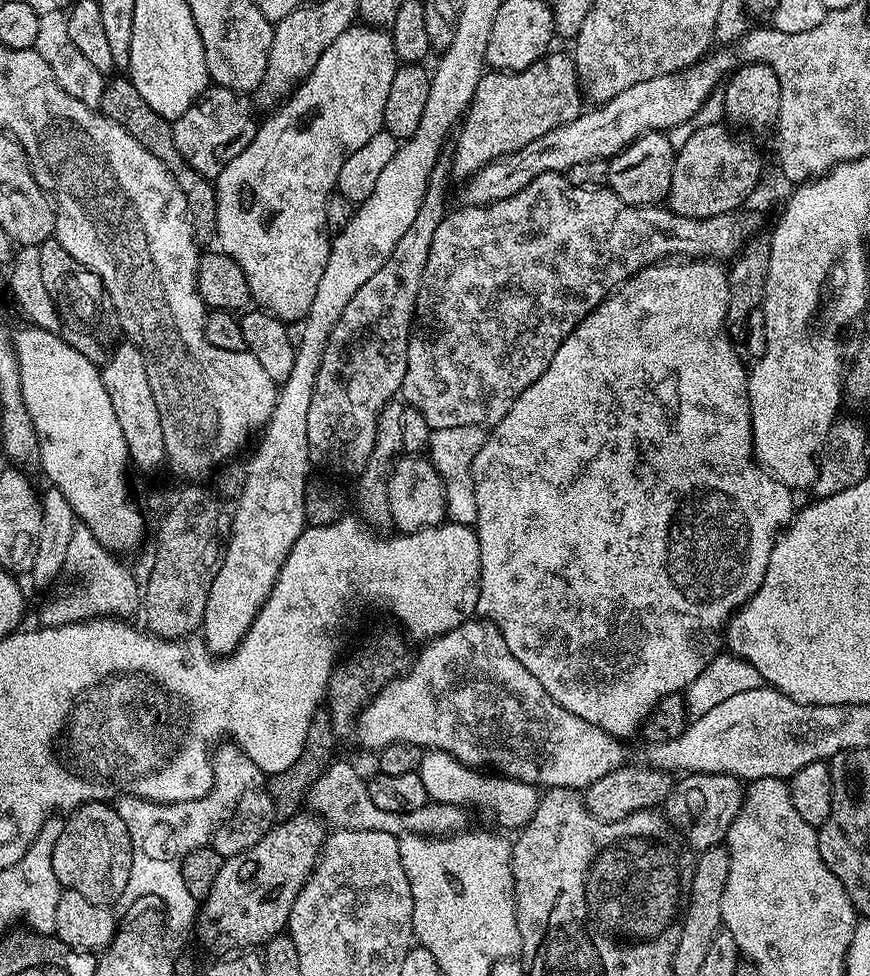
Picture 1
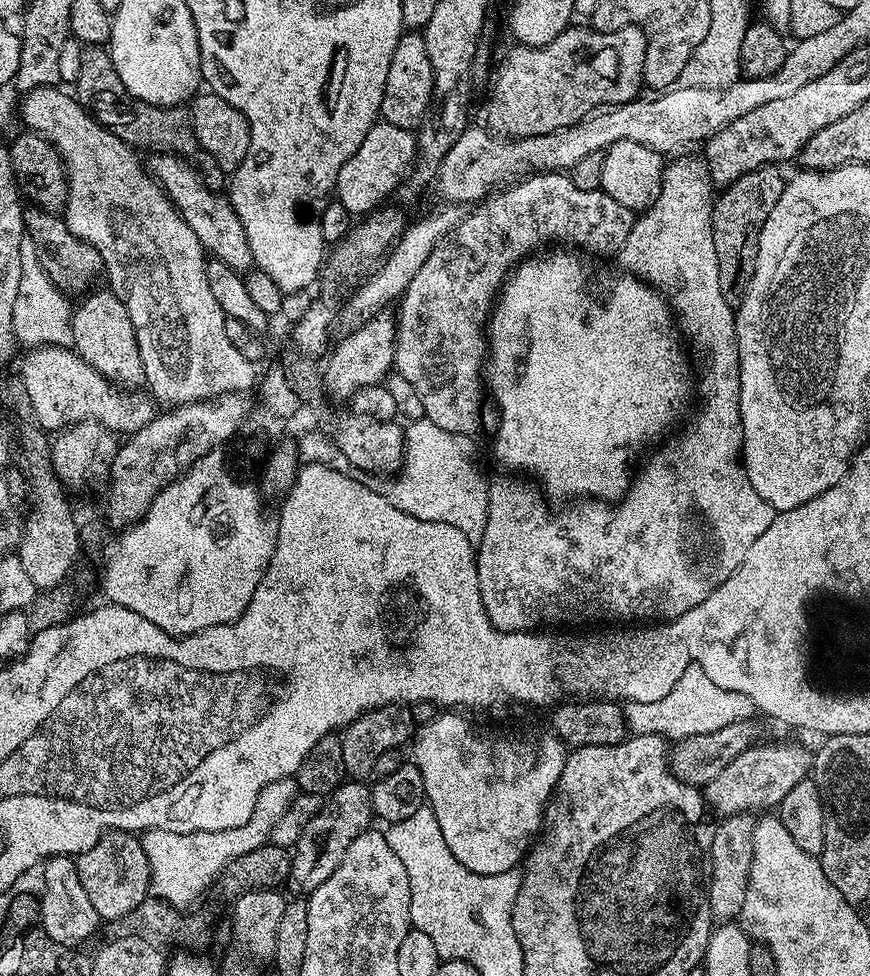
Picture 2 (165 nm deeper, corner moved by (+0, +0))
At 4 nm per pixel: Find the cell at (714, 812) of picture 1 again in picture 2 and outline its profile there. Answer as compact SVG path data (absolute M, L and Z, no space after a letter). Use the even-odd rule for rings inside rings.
M757 742L742 754L738 754L738 758L734 758L734 762L730 762L730 766L726 766L726 770L722 770L722 774L718 774L718 778L714 778L714 782L703 785L702 791L707 807L715 815L717 812L717 817L737 816L743 812L760 814L765 810L775 809L782 802L782 798L786 798L786 794L790 794L793 786L798 786L798 782L809 779L813 758L811 751L807 752L800 744L764 743Z

